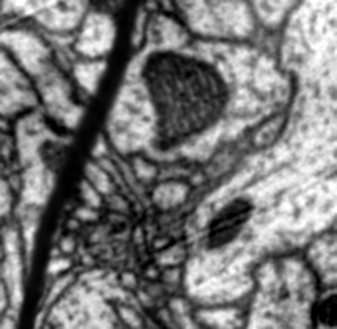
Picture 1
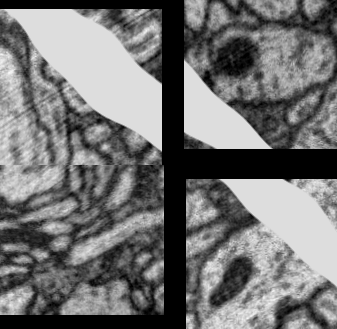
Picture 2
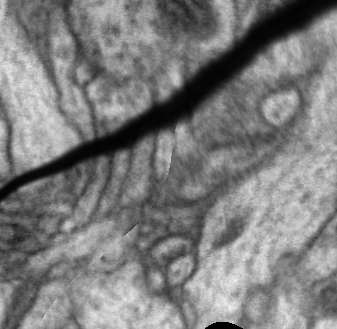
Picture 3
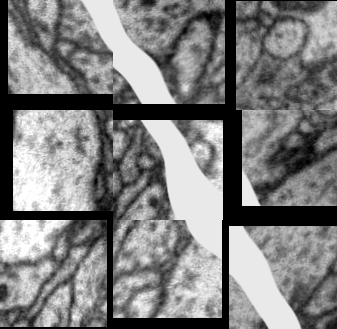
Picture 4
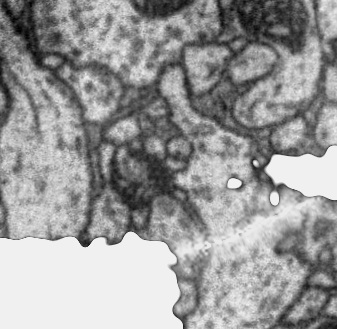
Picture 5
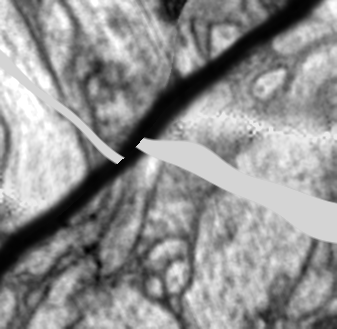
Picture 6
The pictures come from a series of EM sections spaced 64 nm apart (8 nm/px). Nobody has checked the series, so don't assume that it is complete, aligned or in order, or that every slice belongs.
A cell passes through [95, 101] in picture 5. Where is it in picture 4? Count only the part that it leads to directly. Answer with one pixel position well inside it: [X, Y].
[104, 76]

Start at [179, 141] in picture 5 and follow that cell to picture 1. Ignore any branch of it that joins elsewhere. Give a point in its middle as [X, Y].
[170, 195]

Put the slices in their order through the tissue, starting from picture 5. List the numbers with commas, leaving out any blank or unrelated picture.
5, 4, 6, 3, 2, 1

